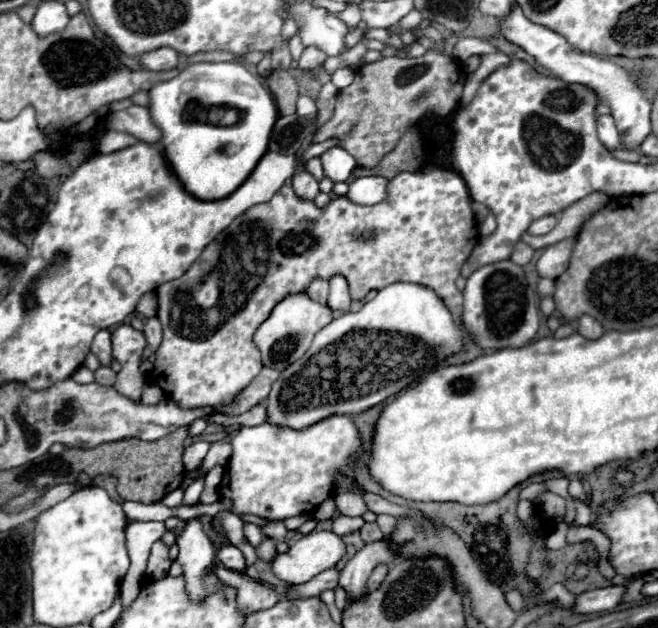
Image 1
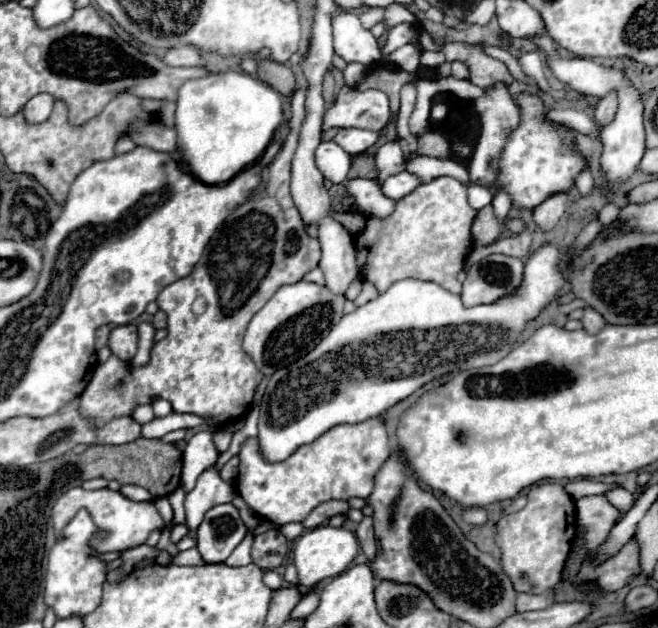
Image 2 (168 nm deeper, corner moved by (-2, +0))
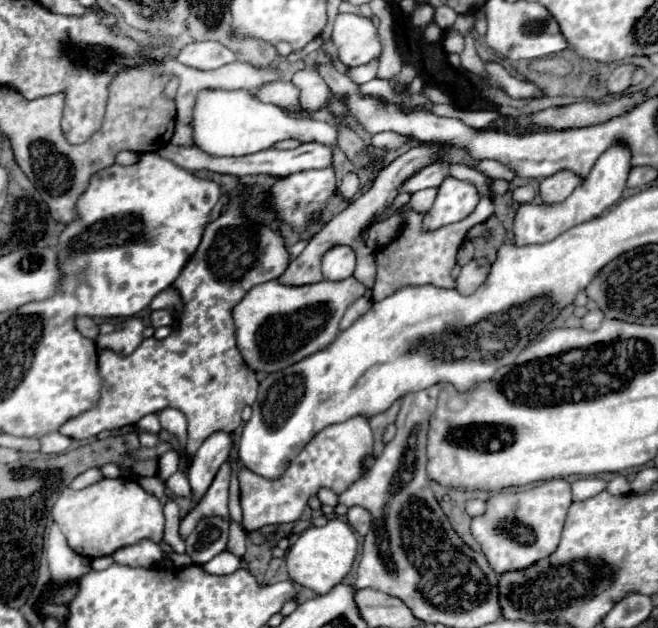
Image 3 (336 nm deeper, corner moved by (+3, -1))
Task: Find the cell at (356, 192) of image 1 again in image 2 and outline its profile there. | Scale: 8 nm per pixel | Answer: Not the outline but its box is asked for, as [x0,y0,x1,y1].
[378,171,420,201]

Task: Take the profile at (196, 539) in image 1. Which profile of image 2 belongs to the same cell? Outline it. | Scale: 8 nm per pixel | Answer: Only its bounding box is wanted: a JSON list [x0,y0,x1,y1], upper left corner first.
[184,467,234,533]

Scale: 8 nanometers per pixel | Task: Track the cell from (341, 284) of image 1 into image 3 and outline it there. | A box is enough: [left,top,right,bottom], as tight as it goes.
[323,246,355,280]

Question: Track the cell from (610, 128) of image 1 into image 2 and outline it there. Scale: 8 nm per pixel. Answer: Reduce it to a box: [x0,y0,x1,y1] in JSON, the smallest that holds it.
[594,95,616,129]

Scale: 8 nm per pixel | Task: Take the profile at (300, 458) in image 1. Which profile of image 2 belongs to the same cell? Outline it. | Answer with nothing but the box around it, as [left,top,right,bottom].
[234,419,388,525]

